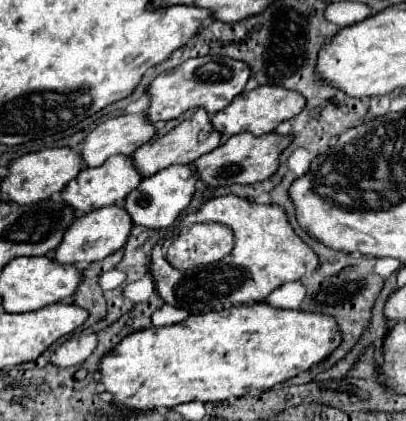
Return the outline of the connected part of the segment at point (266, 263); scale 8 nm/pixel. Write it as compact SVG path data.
M228 194L228 196L220 196L220 198L212 198L208 200L196 214L188 214L182 222L218 222L218 224L226 224L234 230L234 250L228 254L226 260L222 260L216 266L206 266L206 268L190 268L188 272L180 272L178 268L172 268L166 260L164 260L164 252L162 252L162 244L158 242L152 250L152 274L156 278L156 292L158 296L166 302L172 304L176 308L184 308L192 314L196 312L212 312L212 310L220 310L228 304L248 304L248 302L256 302L256 300L266 300L278 286L286 284L286 282L294 282L300 280L308 274L312 274L318 268L318 256L316 252L294 232L288 214L284 208L276 206L276 204L256 204L248 198L240 198L236 194Z

